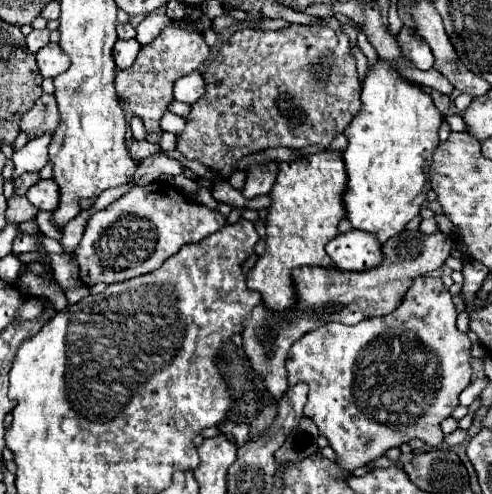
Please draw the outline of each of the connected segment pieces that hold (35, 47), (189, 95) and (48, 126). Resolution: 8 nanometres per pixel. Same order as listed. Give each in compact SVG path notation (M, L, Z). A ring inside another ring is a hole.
M44 28L44 30L32 30L28 36L26 36L26 42L28 42L28 50L32 54L36 54L40 48L44 48L50 40L48 40L50 32Z
M198 72L182 76L174 82L174 100L190 104L190 102L196 102L198 98L202 98L202 94L204 94L204 82Z
M42 94L36 104L20 118L20 130L32 140L44 134L54 134L60 124L60 112L52 94Z

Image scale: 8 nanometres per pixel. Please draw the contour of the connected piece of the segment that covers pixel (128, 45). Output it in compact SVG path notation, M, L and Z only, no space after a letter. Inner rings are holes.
M118 40L116 46L114 46L116 70L128 68L136 60L138 52L140 52L140 44L136 40Z

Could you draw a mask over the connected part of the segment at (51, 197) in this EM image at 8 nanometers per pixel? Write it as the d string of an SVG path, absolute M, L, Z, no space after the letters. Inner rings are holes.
M38 180L26 192L26 198L38 210L54 210L54 206L58 206L58 186L54 186L54 180Z

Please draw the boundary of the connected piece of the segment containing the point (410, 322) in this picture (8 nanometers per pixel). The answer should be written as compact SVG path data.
M422 276L414 280L394 312L366 318L356 326L326 324L294 342L286 360L288 384L306 382L310 386L304 416L328 438L338 456L336 462L346 468L346 472L352 472L412 438L420 438L430 446L442 444L444 434L440 422L452 414L458 406L460 392L470 384L470 346L468 336L456 328L456 310L448 288L438 276Z

